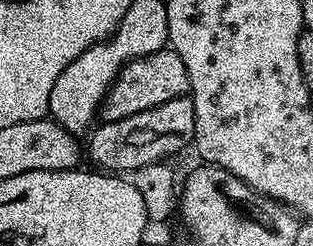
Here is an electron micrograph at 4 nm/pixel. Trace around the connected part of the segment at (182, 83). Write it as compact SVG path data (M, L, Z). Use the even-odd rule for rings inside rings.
M164 49L140 59L133 59L119 70L119 75L101 104L102 122L121 121L125 117L133 117L133 113L165 105L165 101L173 101L173 97L181 97L188 94L188 91L189 73L185 69L185 61L181 61L181 57L177 57L175 51Z

